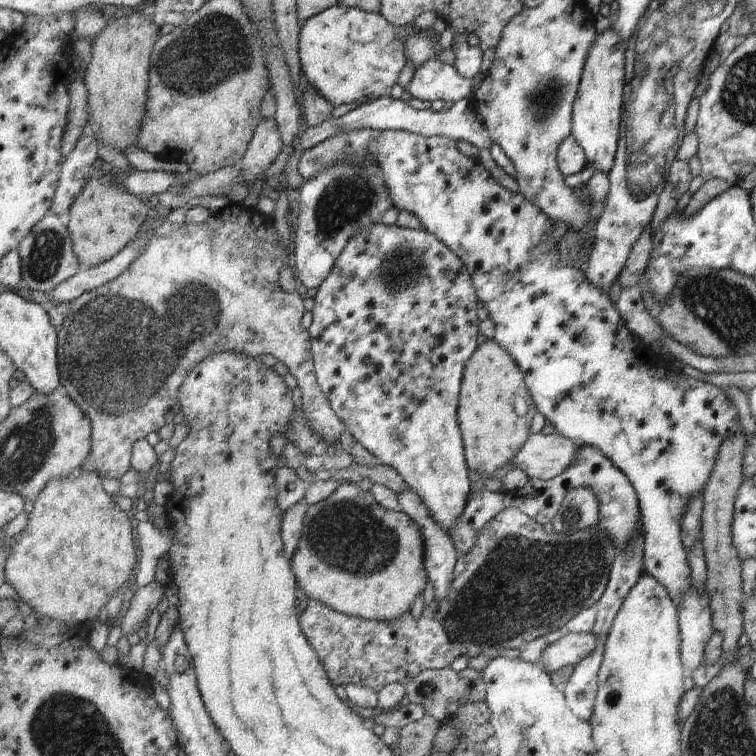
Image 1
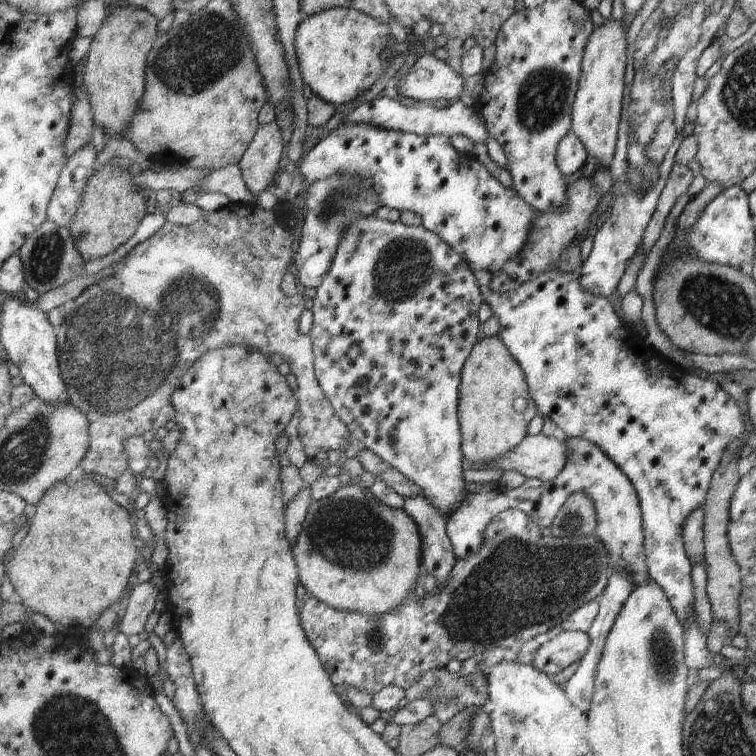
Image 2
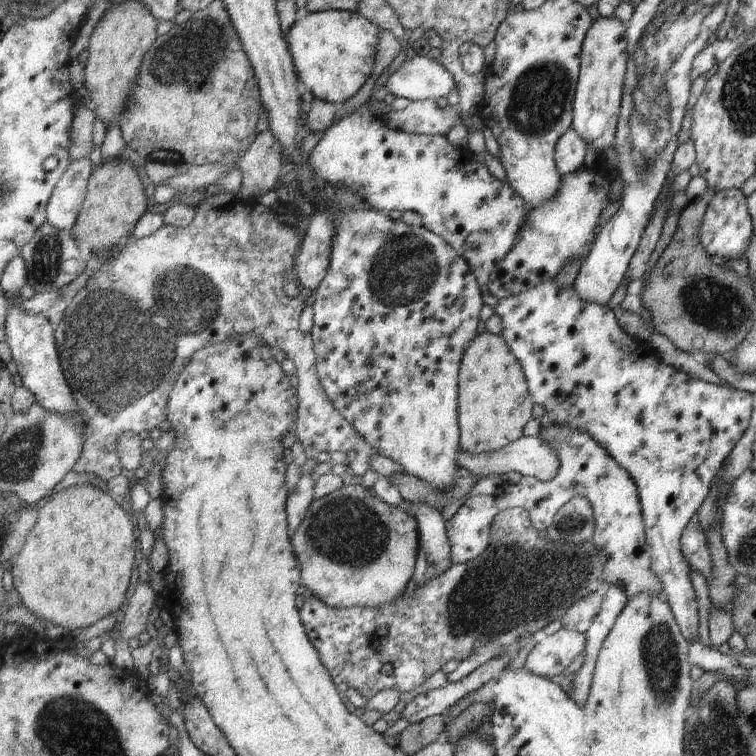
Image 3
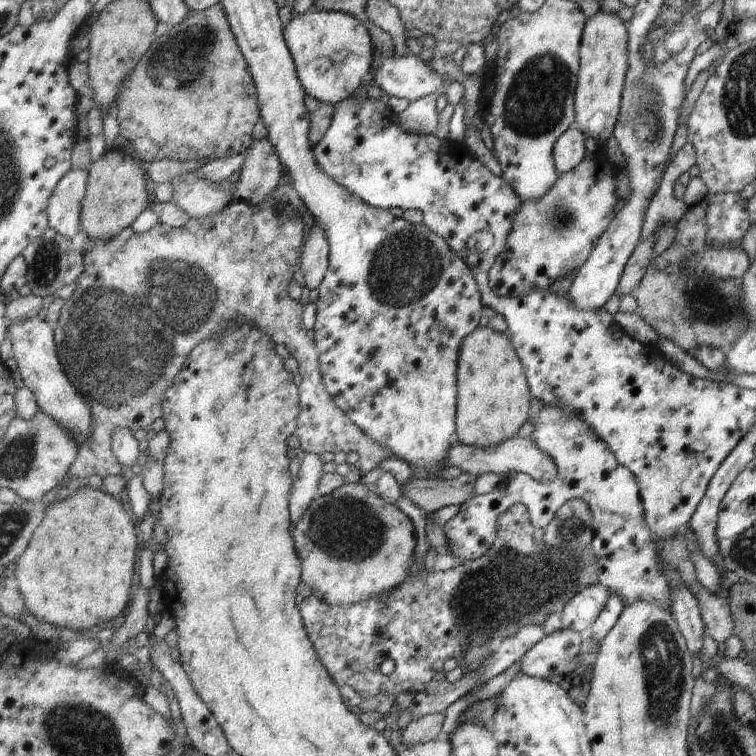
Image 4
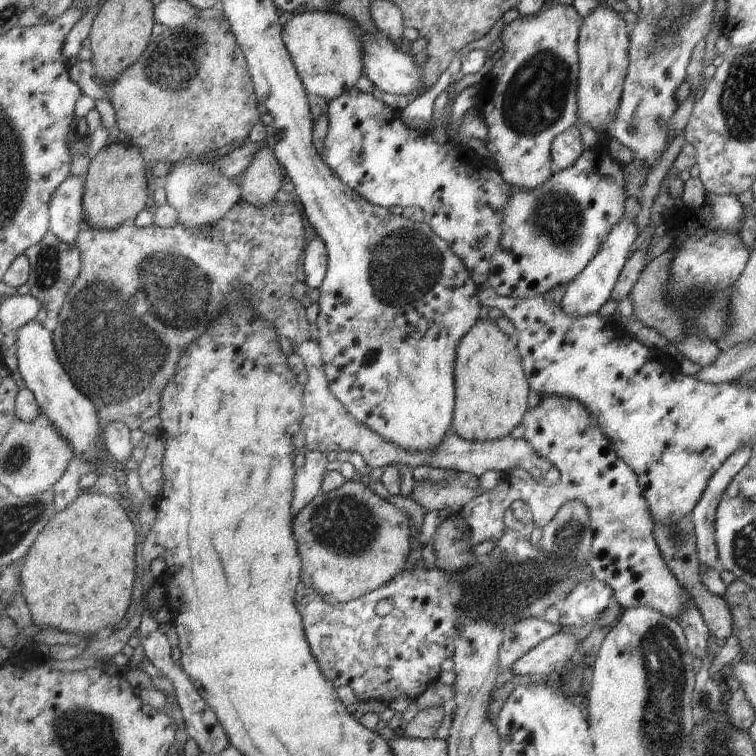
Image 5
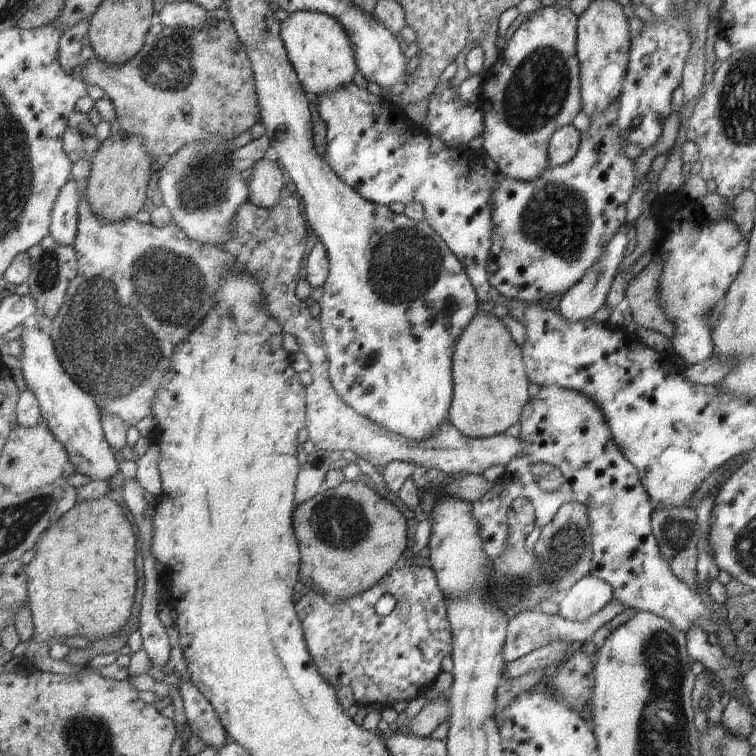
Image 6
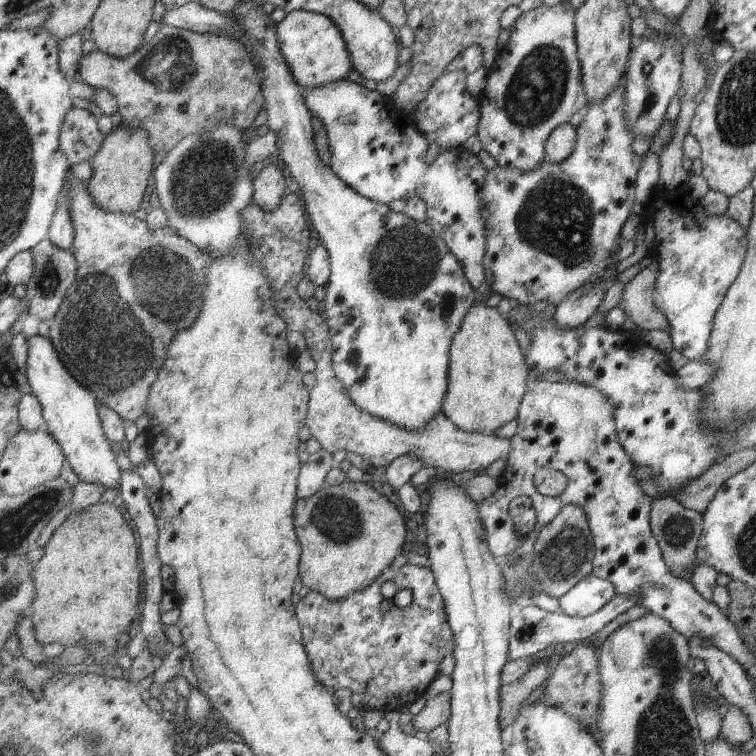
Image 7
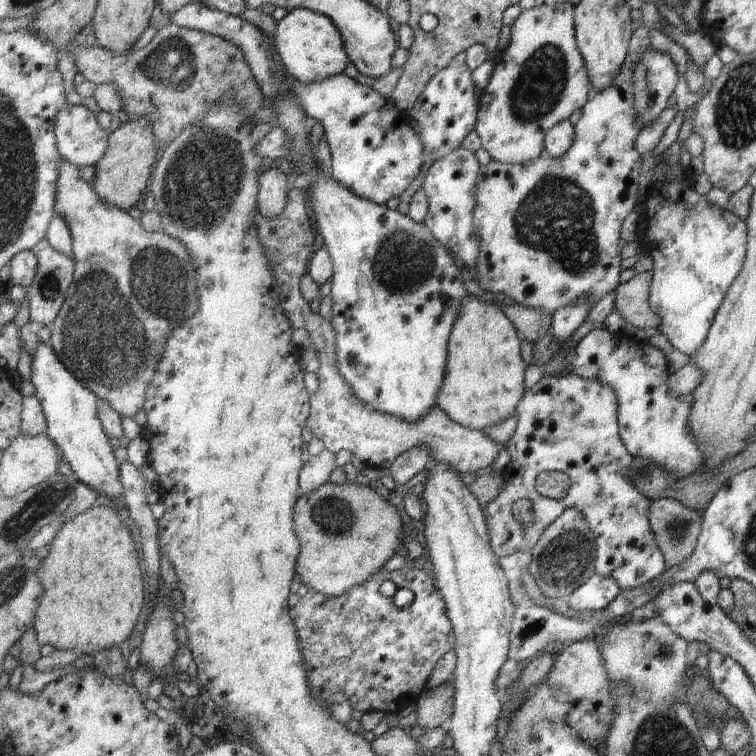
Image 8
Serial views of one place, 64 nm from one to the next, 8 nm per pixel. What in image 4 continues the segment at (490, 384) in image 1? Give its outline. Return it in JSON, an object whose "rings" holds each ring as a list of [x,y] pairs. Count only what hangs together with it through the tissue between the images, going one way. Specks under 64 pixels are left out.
{"rings":[[[486,326],[464,341],[458,371],[459,442],[485,449],[511,441],[529,421],[533,398],[524,364],[506,332],[495,332]]]}

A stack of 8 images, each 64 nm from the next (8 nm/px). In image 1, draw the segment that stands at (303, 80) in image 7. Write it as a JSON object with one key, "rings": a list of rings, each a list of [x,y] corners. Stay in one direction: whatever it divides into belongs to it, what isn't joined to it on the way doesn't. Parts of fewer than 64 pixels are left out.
{"rings":[[[344,5],[329,8],[303,23],[299,55],[302,72],[331,107],[353,104],[361,98],[367,98],[369,102],[391,97],[391,90],[399,82],[399,74],[407,66],[408,60],[406,40],[398,36],[398,28],[383,14],[369,13]]]}

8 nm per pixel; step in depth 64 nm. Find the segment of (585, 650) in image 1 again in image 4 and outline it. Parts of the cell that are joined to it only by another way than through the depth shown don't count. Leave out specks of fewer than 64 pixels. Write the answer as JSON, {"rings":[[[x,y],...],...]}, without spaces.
{"rings":[[[568,629],[557,630],[525,654],[521,660],[522,672],[549,681],[556,676],[563,676],[572,661],[586,647],[585,644],[585,634]]]}

